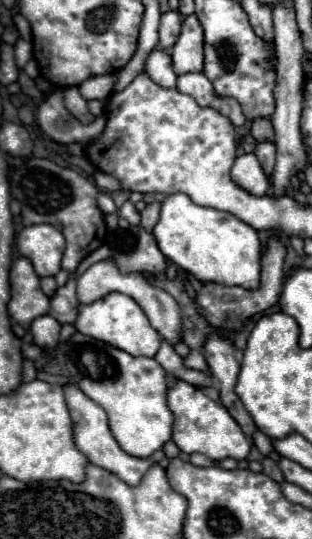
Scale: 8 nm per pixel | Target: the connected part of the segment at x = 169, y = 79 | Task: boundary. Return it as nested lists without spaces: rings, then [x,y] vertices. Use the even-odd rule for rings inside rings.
[[[154,48],[148,58],[146,58],[146,64],[144,64],[144,72],[154,80],[158,82],[160,86],[166,86],[166,88],[176,88],[176,74],[172,70],[172,58],[166,50],[162,48]]]

